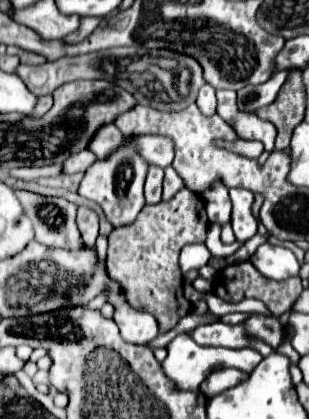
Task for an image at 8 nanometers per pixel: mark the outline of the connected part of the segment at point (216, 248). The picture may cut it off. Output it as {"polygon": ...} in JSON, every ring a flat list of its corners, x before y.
{"polygon":[[207,239,205,245,207,245,207,249,211,251,211,259,225,259,225,257,233,255,233,251,239,247,239,243,235,243,235,245,225,245,221,239]]}

